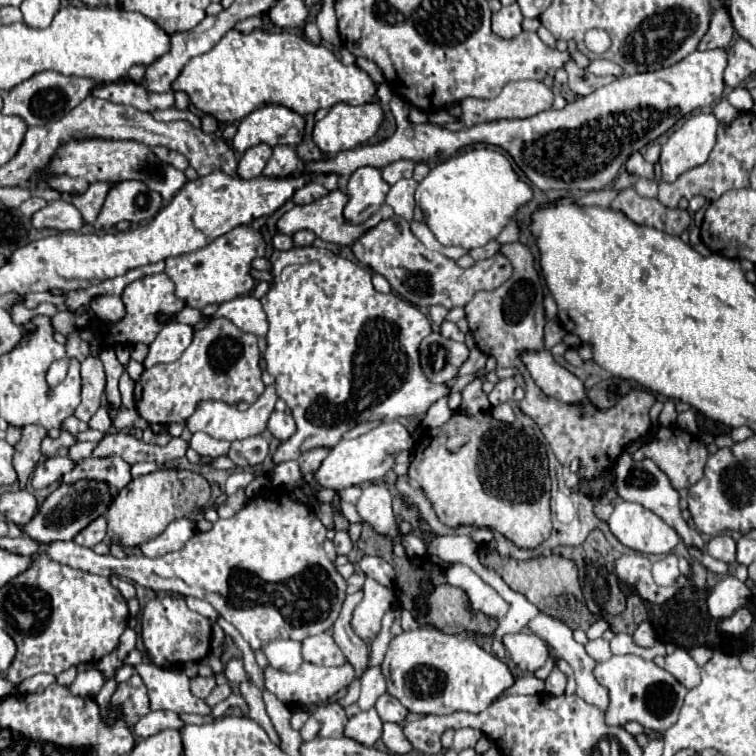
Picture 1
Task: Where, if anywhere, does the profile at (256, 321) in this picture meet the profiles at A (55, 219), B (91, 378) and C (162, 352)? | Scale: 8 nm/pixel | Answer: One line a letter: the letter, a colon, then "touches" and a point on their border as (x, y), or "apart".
A: apart
B: apart
C: apart

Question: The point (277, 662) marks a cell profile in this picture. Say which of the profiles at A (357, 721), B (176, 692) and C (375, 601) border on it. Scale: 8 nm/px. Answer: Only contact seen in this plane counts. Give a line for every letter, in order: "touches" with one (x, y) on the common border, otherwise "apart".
A: apart
B: apart
C: apart

